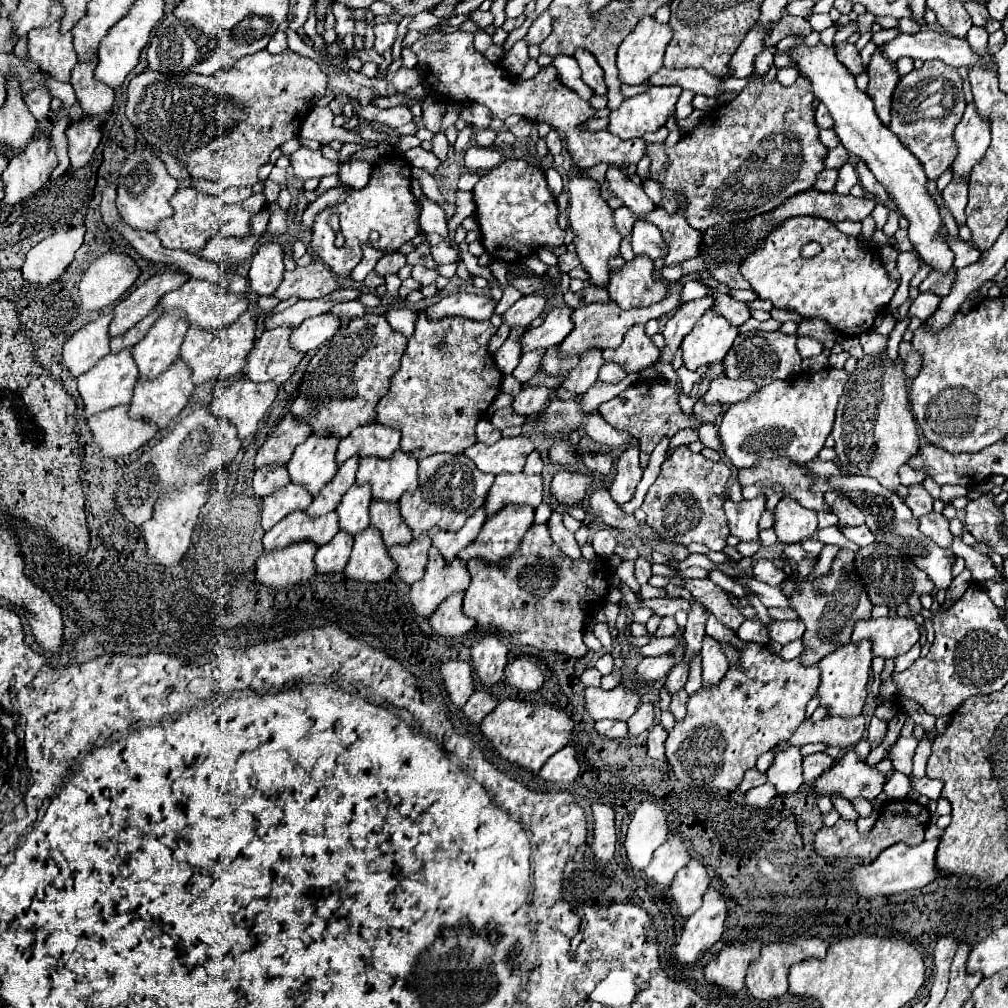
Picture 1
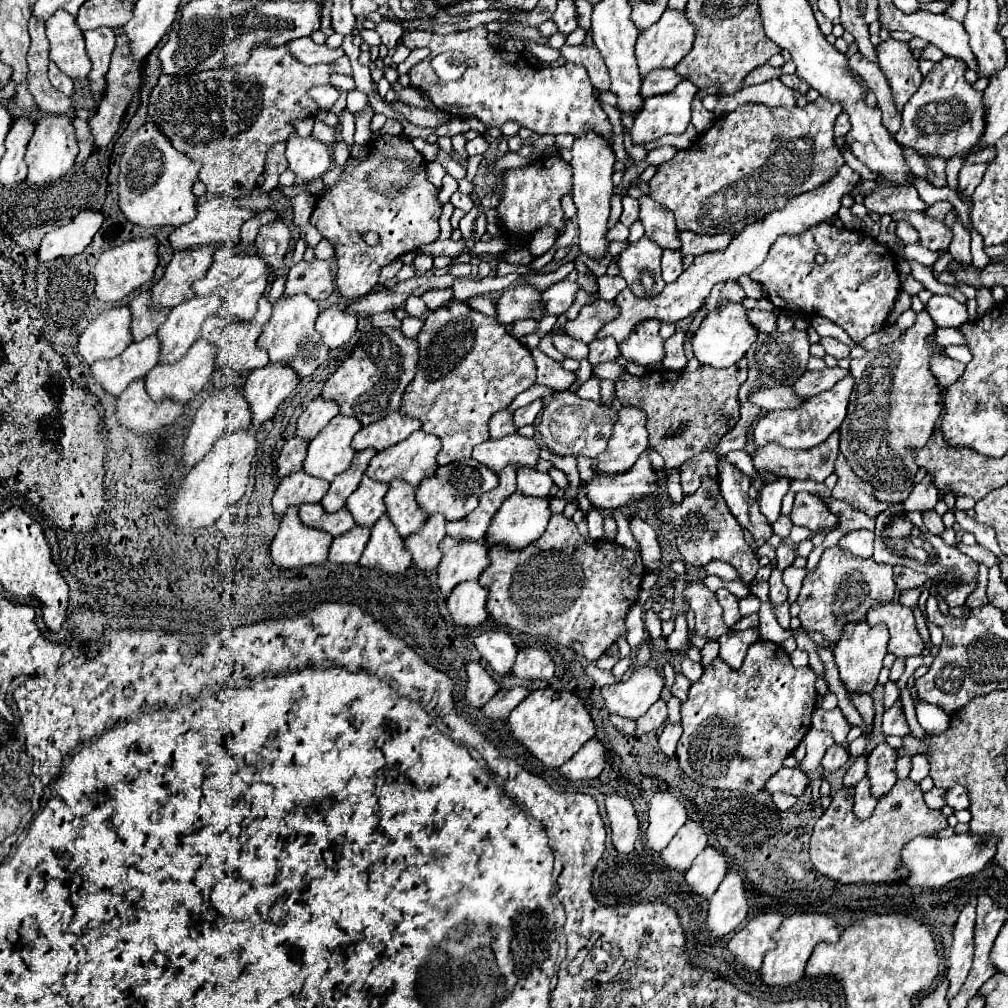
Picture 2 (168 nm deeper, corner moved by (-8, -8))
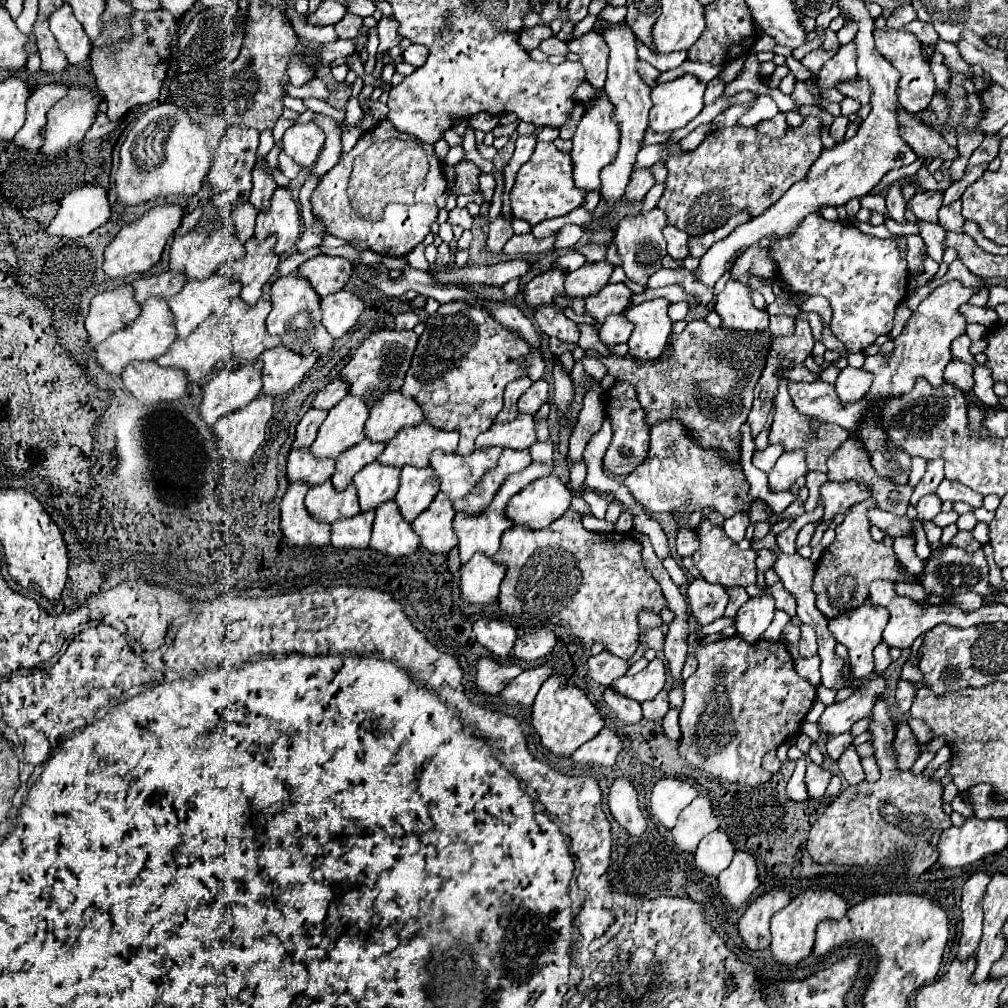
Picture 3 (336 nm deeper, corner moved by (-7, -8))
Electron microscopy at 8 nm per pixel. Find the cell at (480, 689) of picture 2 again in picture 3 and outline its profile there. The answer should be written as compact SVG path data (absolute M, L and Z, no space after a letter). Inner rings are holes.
M482 657L478 661L476 685L490 695L498 695L512 679L516 679L524 667L518 661L494 661L490 657Z

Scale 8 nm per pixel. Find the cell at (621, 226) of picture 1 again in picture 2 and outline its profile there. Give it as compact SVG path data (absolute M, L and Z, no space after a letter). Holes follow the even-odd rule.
M623 195L623 215L621 215L621 223L625 227L631 227L635 221L639 221L639 203L637 203L637 199L631 199L631 197Z

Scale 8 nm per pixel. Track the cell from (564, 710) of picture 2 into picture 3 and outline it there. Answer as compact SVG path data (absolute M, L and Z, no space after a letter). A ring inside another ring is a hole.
M552 675L540 687L538 697L532 705L532 723L542 739L542 745L554 755L572 755L582 743L596 737L604 727L604 719L588 699L588 695L562 675Z

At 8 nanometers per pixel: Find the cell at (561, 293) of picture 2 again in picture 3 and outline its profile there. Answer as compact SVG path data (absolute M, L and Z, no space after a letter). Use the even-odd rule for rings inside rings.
M608 261L584 263L580 269L568 273L568 277L566 277L568 297L596 295L600 289L604 289L608 285L612 271L614 271L614 265Z

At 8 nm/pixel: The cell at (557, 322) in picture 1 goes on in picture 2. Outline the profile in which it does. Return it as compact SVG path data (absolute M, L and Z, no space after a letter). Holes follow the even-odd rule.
M597 299L595 303L585 305L575 319L567 321L563 325L563 333L577 341L591 343L595 339L595 333L603 327L603 321L611 321L611 317L615 317L615 313L617 313L615 303Z

